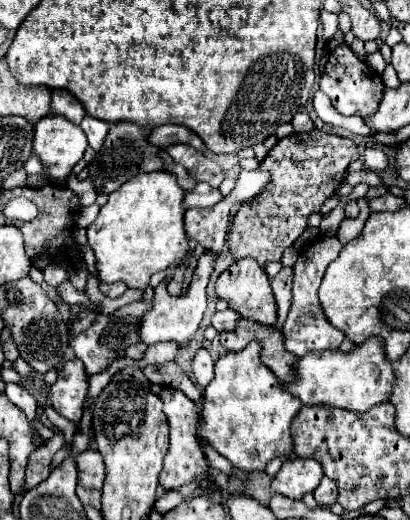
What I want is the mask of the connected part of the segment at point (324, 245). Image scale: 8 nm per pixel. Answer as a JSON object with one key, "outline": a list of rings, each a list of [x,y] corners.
{"outline":[[[319,236],[317,240],[313,240],[311,246],[299,252],[299,258],[293,266],[293,302],[289,316],[283,324],[283,334],[285,334],[287,350],[297,356],[305,356],[307,352],[317,352],[317,350],[337,350],[345,338],[343,332],[327,324],[327,316],[323,316],[323,308],[317,296],[317,288],[321,284],[325,268],[339,256],[341,248],[343,246],[335,236]]]}

